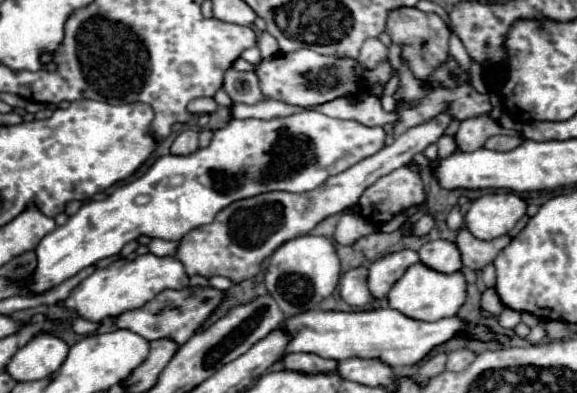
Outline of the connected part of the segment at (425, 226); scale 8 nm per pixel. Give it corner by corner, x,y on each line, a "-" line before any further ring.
423,215
423,217
417,221
417,225
415,225
415,229
413,229
413,235
425,237
425,235
431,231
431,227
433,227
433,217
431,217
431,215

